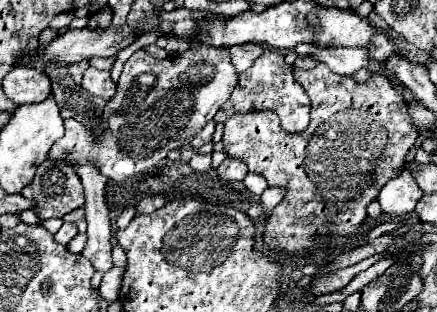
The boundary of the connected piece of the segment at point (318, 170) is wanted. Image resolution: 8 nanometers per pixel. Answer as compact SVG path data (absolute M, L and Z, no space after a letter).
M318 63L314 69L294 67L292 73L310 97L310 125L302 133L286 133L276 113L234 115L224 123L222 143L228 157L246 161L248 171L262 175L268 181L268 187L286 189L284 199L268 217L266 233L262 237L266 249L288 257L310 257L316 251L312 241L348 241L362 231L368 221L366 207L378 197L380 189L402 171L418 131L402 95L386 77L372 77L366 83L356 83L352 77L332 73L324 63Z

